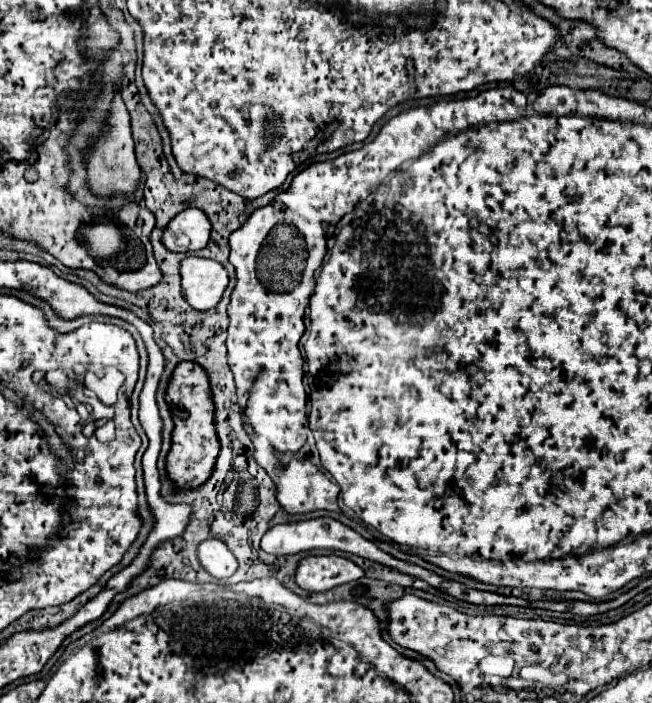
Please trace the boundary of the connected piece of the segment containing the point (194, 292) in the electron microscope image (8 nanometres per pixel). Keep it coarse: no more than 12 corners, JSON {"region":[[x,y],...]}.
{"region":[[209,258],[181,260],[183,298],[195,310],[217,306],[227,270]]}

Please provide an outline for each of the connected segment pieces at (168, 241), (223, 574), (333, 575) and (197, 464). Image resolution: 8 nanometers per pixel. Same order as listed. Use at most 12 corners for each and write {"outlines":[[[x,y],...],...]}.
{"outlines":[[[187,208],[167,224],[161,242],[171,252],[207,246],[209,218]],[[221,540],[201,542],[197,556],[215,578],[229,578],[237,558]],[[343,556],[303,558],[295,582],[307,592],[359,580],[363,570]],[[179,362],[165,402],[173,416],[167,476],[179,490],[213,472],[209,376]]]}

